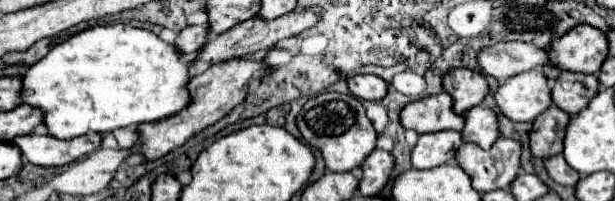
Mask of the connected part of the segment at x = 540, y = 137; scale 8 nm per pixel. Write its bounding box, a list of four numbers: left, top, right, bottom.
[530,106,570,158]

